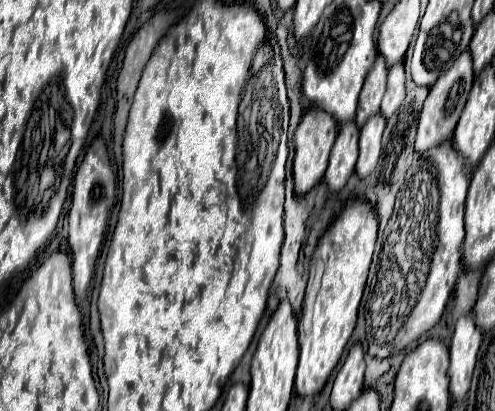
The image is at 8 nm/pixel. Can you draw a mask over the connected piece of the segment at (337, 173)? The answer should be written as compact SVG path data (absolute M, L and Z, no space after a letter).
M345 123L345 127L339 129L339 135L331 149L329 167L323 177L331 193L343 189L349 175L355 171L357 139L359 139L359 127L355 123Z

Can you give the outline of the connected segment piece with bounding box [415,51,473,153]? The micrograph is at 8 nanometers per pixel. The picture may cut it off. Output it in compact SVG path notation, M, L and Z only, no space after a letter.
M463 51L453 67L449 71L445 71L437 81L435 85L431 87L429 91L429 97L425 99L425 105L423 105L423 111L419 115L419 125L417 125L417 139L415 139L415 151L417 153L425 153L427 149L447 141L453 131L455 131L455 125L459 121L459 115L465 107L465 101L467 101L467 95L469 95L469 89L471 89L471 83L473 83L473 67L471 67L471 53L469 51Z

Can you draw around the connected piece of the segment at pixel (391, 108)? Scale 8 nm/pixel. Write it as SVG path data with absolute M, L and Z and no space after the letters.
M397 63L389 69L387 75L387 91L385 91L385 99L381 103L381 115L391 117L397 107L403 103L405 99L405 71L403 71L403 63Z

